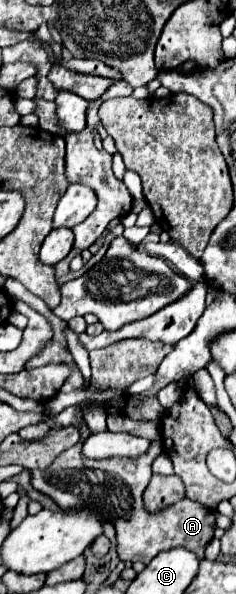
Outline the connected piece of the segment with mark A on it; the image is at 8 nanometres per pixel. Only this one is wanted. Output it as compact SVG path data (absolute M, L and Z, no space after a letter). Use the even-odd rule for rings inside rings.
M160 439L152 441L152 447L146 455L136 459L84 459L80 455L80 443L74 449L62 451L52 467L44 471L32 471L32 485L50 495L62 509L92 509L104 521L112 521L116 529L118 541L118 557L122 561L142 561L148 565L152 557L160 551L168 551L172 547L184 547L194 551L200 559L204 557L206 545L212 541L216 531L216 515L218 509L206 507L192 499L182 499L162 511L150 513L146 511L143 501L143 490L152 476L152 463L162 452Z

